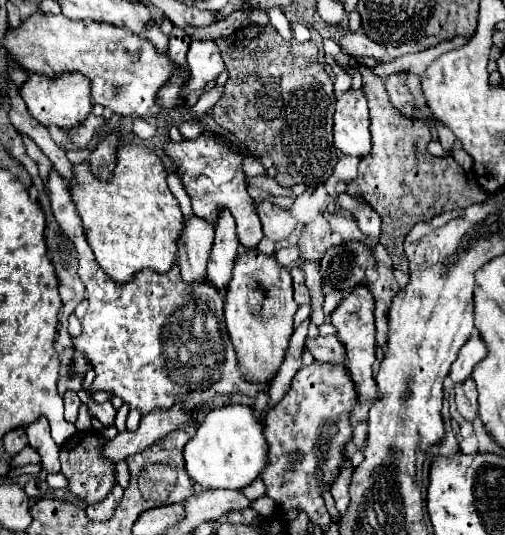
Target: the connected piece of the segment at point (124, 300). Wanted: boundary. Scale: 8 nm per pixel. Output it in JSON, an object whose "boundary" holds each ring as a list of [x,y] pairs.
{"boundary":[[[52,170],[44,186],[60,228],[76,246],[80,260],[78,276],[86,286],[90,302],[82,318],[82,334],[72,338],[72,342],[76,350],[88,356],[96,370],[92,390],[108,390],[144,416],[154,410],[168,410],[174,404],[184,404],[184,412],[194,414],[218,394],[256,396],[268,388],[266,384],[250,384],[242,378],[224,324],[224,300],[210,280],[184,284],[180,280],[180,266],[174,264],[166,274],[144,268],[128,284],[116,284],[96,264],[60,174]]]}

